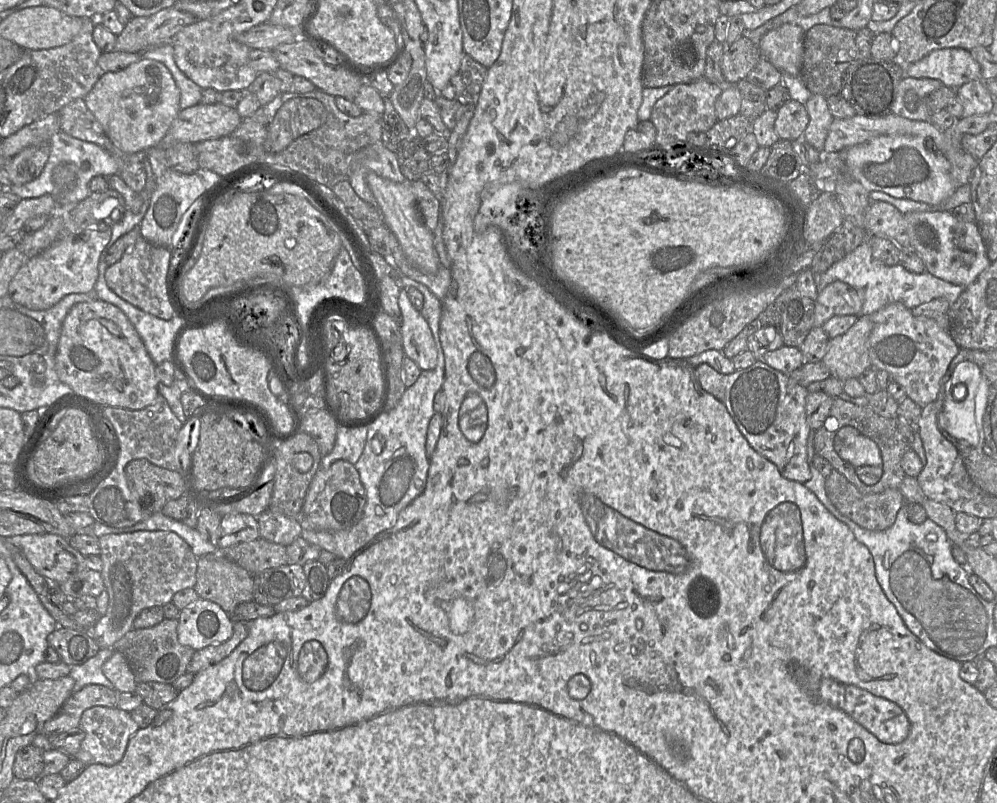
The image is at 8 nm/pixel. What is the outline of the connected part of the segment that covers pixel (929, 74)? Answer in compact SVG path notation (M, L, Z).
M945 48L934 50L921 60L904 65L906 76L941 81L957 90L963 84L981 79L981 67L968 50Z

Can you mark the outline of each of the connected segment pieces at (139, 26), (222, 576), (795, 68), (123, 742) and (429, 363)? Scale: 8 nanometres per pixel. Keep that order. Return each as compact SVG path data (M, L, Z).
M168 7L147 16L133 16L117 36L115 51L142 53L149 47L163 44L183 29L197 21L189 12Z
M222 550L207 553L198 557L196 583L194 590L199 598L213 601L228 614L232 614L236 606L253 599L253 575L237 563L227 559Z
M791 23L768 31L759 45L762 57L781 72L799 76L804 58L805 34L800 26Z
M94 706L86 710L81 717L81 729L85 733L79 751L72 757L85 765L103 764L114 765L121 761L130 738L140 727L131 714L118 707Z
M405 289L399 295L402 312L402 346L405 355L412 359L421 370L432 370L438 361L438 352L432 331L421 312L412 305Z

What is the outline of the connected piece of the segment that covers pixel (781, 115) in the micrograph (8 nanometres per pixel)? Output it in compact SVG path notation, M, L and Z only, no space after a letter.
M791 99L777 111L775 131L780 139L794 141L804 134L808 123L805 105Z

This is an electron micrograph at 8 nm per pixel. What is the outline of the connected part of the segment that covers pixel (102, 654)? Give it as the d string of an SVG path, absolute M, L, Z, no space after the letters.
M113 646L110 648L101 648L96 655L84 663L70 666L69 675L75 681L72 692L76 693L89 684L99 684L113 688L112 683L104 675L102 666L114 652Z

